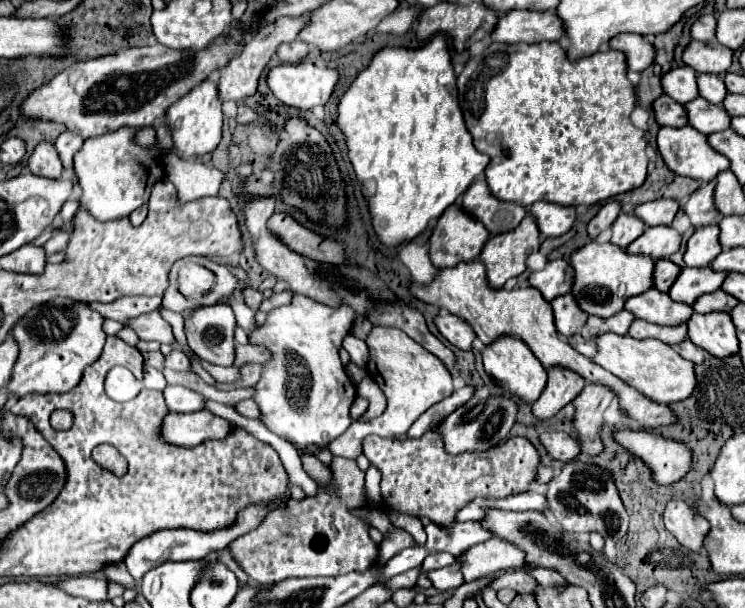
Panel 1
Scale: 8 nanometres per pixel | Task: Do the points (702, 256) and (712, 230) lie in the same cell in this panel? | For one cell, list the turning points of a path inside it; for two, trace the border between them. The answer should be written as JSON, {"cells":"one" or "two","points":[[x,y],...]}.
{"cells":"one","points":[[704,243]]}

